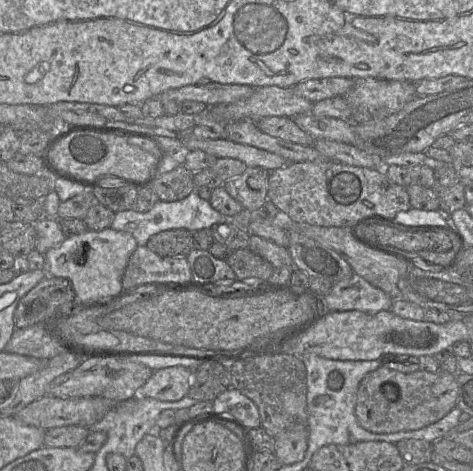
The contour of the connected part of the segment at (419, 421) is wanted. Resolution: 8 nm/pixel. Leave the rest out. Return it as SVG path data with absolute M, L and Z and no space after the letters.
M381 365L361 380L355 414L359 424L372 433L418 430L447 415L456 407L457 396L456 377L448 372L402 373Z

